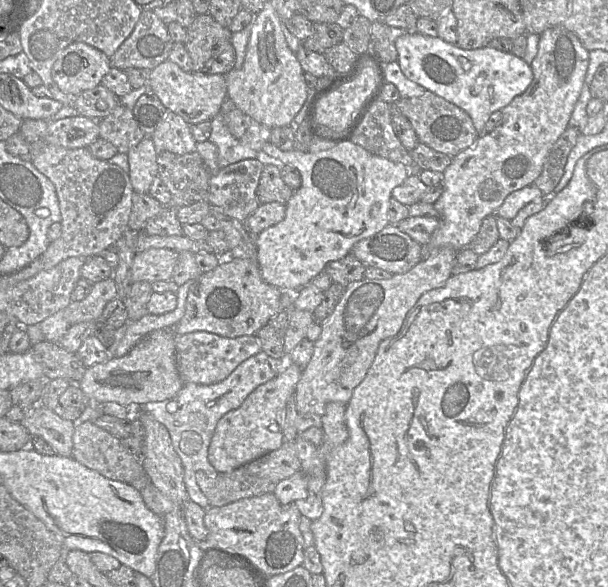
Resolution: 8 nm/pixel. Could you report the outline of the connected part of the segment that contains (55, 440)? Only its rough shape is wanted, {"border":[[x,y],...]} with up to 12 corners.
{"border":[[36,405],[20,422],[71,457],[75,425]]}

